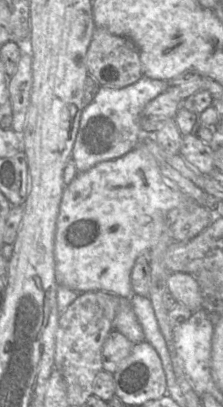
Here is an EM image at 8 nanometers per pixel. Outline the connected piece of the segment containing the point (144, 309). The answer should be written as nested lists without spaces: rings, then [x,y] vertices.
[[[132,294],[129,299],[138,322],[143,329],[145,341],[150,343],[160,356],[166,375],[167,388],[172,388],[175,385],[176,378],[167,344],[160,331],[152,303],[148,297],[138,294]]]

